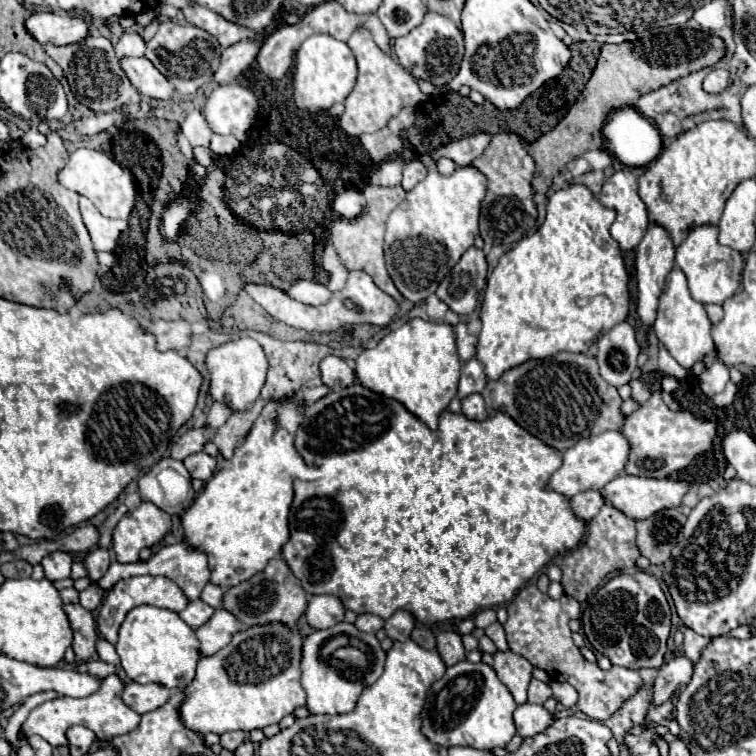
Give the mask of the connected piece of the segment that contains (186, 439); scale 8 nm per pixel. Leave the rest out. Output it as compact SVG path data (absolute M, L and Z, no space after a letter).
M191 428L187 430L171 448L171 458L173 460L185 460L189 454L201 452L203 444L207 442L207 430L205 428Z

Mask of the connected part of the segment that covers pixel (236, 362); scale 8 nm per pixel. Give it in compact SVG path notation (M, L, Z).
M253 338L231 340L223 346L209 350L205 364L211 374L209 394L213 400L223 402L233 412L243 412L245 408L253 406L265 384L265 374L267 374L267 358L263 354L263 348Z

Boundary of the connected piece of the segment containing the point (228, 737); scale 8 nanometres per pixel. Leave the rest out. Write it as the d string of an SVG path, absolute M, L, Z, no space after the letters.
M237 730L237 732L225 732L223 736L221 736L221 746L223 748L227 748L227 750L235 750L243 740L247 738L247 734L245 732L241 732L241 730Z

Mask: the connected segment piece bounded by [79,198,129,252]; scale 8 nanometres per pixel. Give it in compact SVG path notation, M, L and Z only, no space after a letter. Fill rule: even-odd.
M87 198L79 200L79 208L81 208L83 222L85 222L85 226L87 226L89 234L91 234L95 250L113 252L121 232L129 226L129 222L125 222L125 220L111 220L107 216L103 216Z

